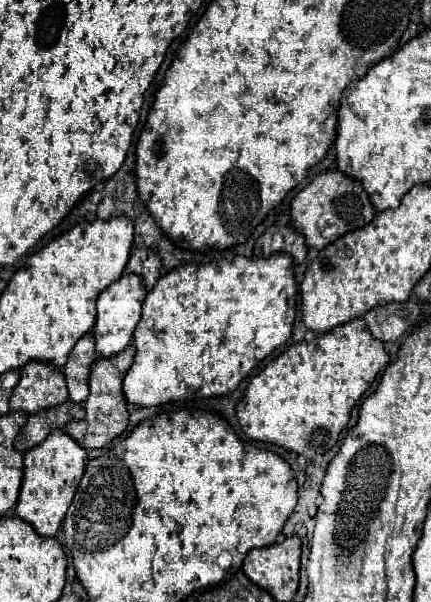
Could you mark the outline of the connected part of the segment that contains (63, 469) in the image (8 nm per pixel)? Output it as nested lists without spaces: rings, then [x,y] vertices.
[[[56,429],[44,443],[32,447],[32,451],[24,453],[24,481],[18,497],[16,513],[20,519],[28,521],[40,535],[56,535],[62,519],[72,503],[76,487],[84,475],[84,459],[86,451],[66,435],[66,431]]]

